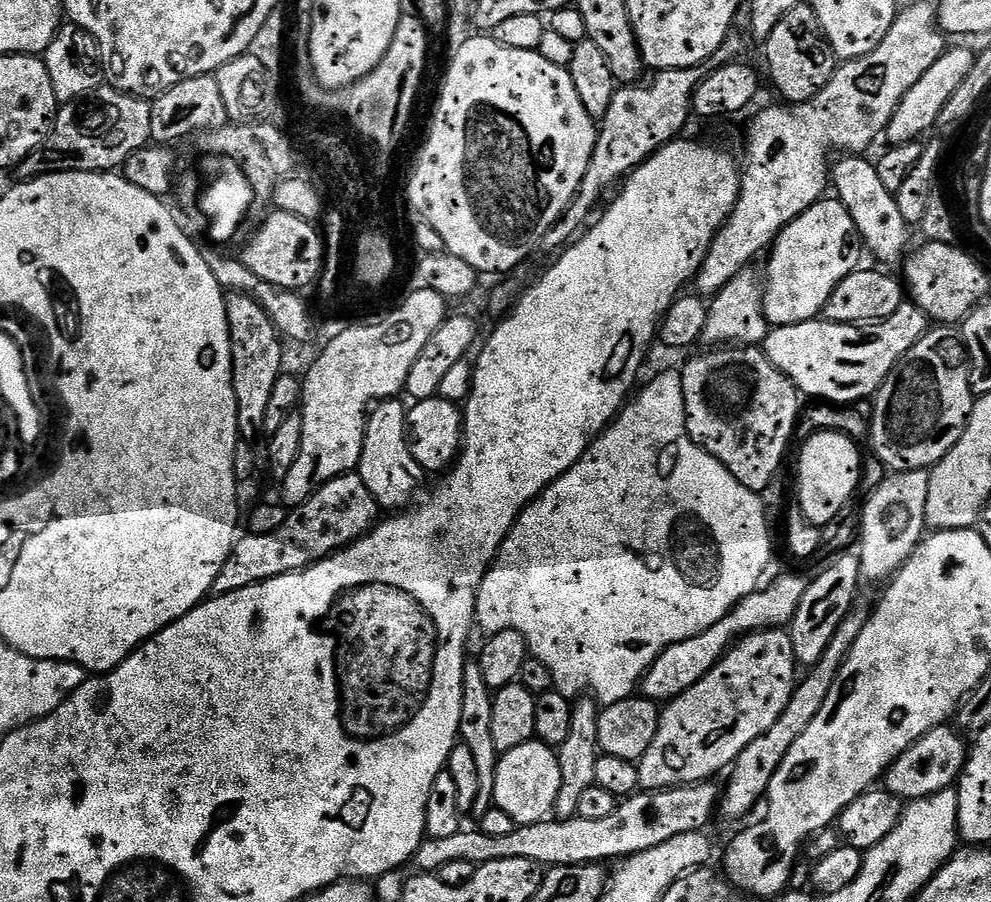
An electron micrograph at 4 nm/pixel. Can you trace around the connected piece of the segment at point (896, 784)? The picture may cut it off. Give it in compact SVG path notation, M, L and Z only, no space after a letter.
M939 724L930 730L914 746L910 746L893 762L882 777L883 791L894 794L900 800L911 802L938 794L953 787L964 773L964 763L968 761L969 745L964 745L965 737L955 727Z

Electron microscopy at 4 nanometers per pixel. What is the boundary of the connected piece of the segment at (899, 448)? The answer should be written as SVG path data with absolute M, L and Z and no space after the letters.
M936 326L903 356L880 383L872 404L872 448L892 472L931 470L968 425L974 397L968 373L968 351L951 327Z

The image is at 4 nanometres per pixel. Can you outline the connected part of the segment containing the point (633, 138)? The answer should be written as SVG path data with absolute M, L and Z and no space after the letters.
M732 34L704 64L693 68L657 71L653 75L656 77L649 84L635 82L617 87L614 98L610 102L610 110L606 110L604 119L599 121L596 149L590 158L590 166L586 166L586 174L582 178L580 188L576 191L572 205L544 236L543 247L563 249L589 223L588 215L595 210L600 195L611 184L619 185L639 164L645 164L659 148L665 148L677 139L683 133L680 131L688 124L688 116L693 115L692 96L696 93L697 86L715 68L733 63L739 57L736 56L739 52L740 40L736 34Z

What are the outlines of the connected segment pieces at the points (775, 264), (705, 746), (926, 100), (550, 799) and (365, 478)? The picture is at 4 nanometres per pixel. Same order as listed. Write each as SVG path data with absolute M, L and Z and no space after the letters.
M835 198L818 201L779 232L767 253L768 269L762 272L764 317L769 325L801 324L823 313L834 286L857 271L861 245L854 218Z
M765 630L737 639L710 674L661 711L658 734L638 761L640 788L695 786L711 781L715 772L723 773L754 738L766 734L778 722L798 683L796 671L796 655L787 631Z
M949 47L945 50L938 58L938 62L934 62L934 66L930 66L930 70L926 70L926 74L922 74L922 78L918 78L918 82L914 82L910 90L906 90L898 110L888 123L887 143L889 145L905 144L911 140L920 140L923 132L933 131L936 128L938 114L941 113L946 102L949 102L950 96L958 90L963 80L970 74L973 61L974 52L968 48Z
M533 738L501 755L494 778L494 804L508 814L517 826L539 824L553 815L558 786L562 786L562 770L558 766L557 753Z
M393 398L379 401L366 417L364 445L360 455L358 474L362 482L366 482L366 490L370 490L370 494L376 499L381 509L403 509L407 505L404 503L415 494L420 479L425 479L426 476L424 469L418 466L418 462L408 449L408 440L404 436L405 415L405 401Z

